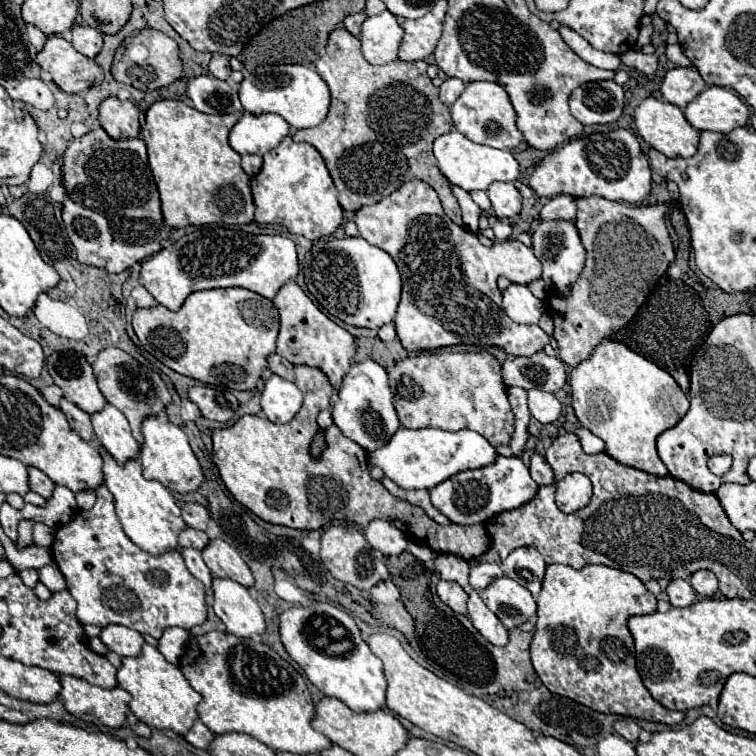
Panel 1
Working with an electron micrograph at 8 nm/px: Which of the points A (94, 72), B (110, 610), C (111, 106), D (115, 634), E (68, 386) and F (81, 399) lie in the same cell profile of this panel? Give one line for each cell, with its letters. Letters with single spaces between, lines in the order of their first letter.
A
B
C
D
E F

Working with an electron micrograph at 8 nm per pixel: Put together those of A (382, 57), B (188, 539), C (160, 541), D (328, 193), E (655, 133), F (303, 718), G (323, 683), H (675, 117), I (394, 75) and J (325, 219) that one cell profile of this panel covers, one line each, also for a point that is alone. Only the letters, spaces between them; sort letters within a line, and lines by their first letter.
A
B
C
D J
E H
F
G
I

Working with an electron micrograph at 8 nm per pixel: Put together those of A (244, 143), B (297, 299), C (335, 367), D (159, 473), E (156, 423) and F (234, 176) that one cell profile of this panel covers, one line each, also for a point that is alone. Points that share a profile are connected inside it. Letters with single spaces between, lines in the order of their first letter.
A
B C
D E
F

